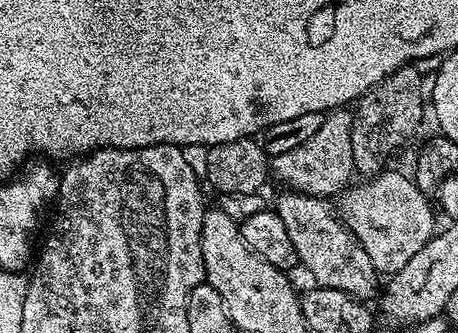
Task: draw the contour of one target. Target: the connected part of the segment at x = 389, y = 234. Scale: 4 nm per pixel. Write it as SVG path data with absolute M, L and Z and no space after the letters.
M380 173L373 181L355 185L343 194L344 202L339 202L338 212L366 255L370 255L377 274L396 273L434 236L432 205L428 202L431 200L404 173Z

